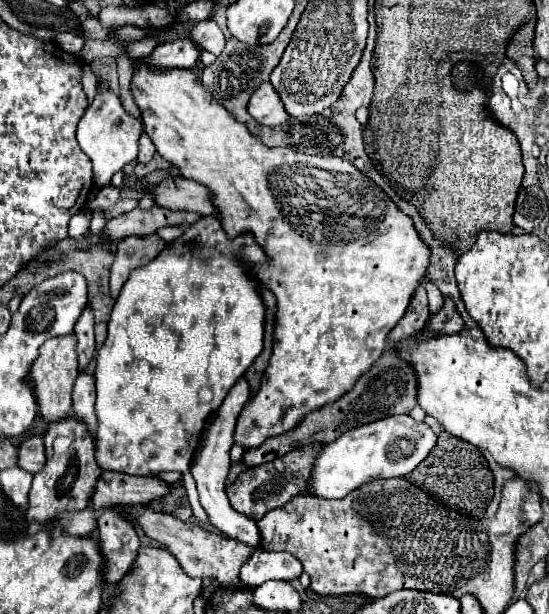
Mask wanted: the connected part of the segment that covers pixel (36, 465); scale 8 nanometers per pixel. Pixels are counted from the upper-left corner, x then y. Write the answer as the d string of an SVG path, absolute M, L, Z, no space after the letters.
M34 435L34 437L28 437L20 443L18 447L18 467L28 471L28 473L38 473L42 471L42 465L46 461L46 455L44 455L44 449L42 449L42 437Z

